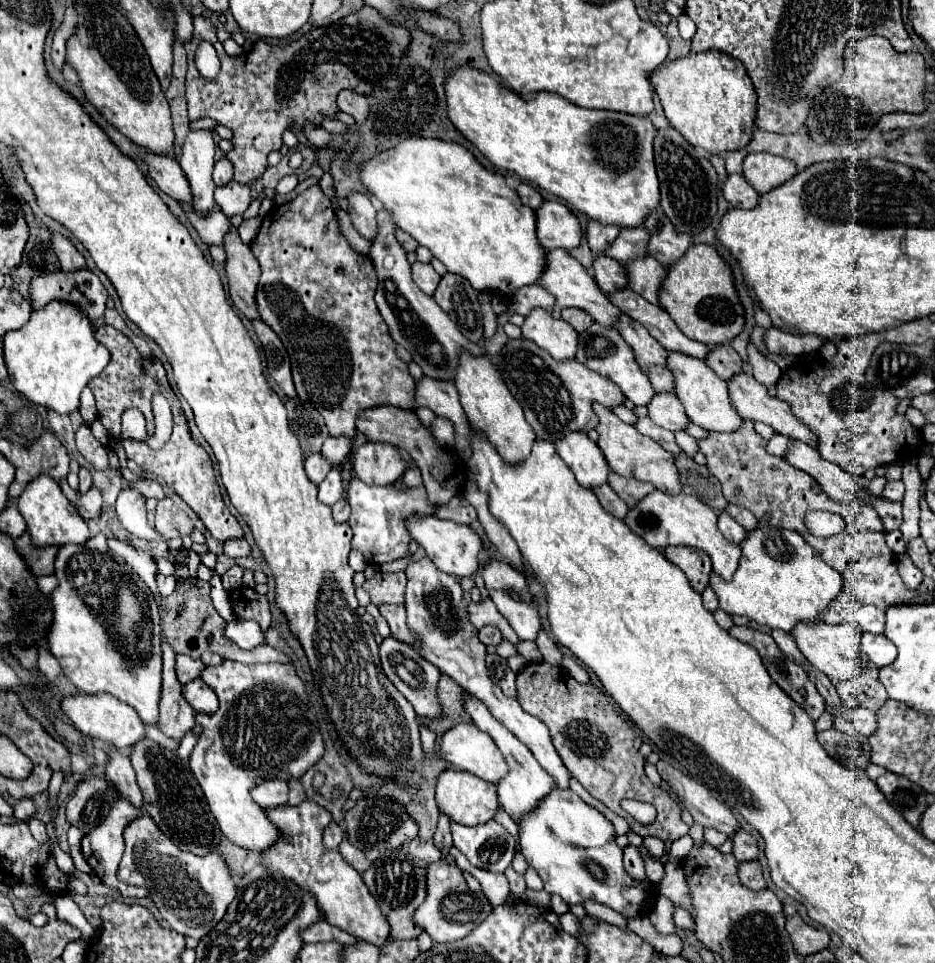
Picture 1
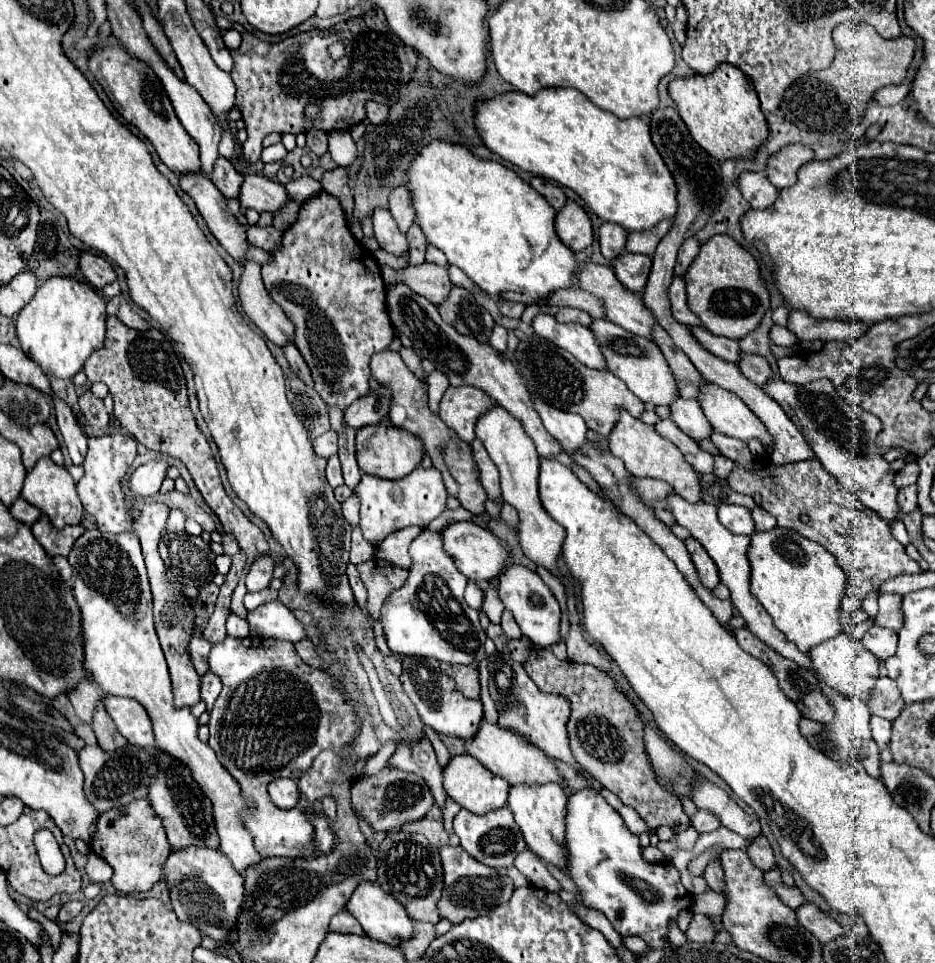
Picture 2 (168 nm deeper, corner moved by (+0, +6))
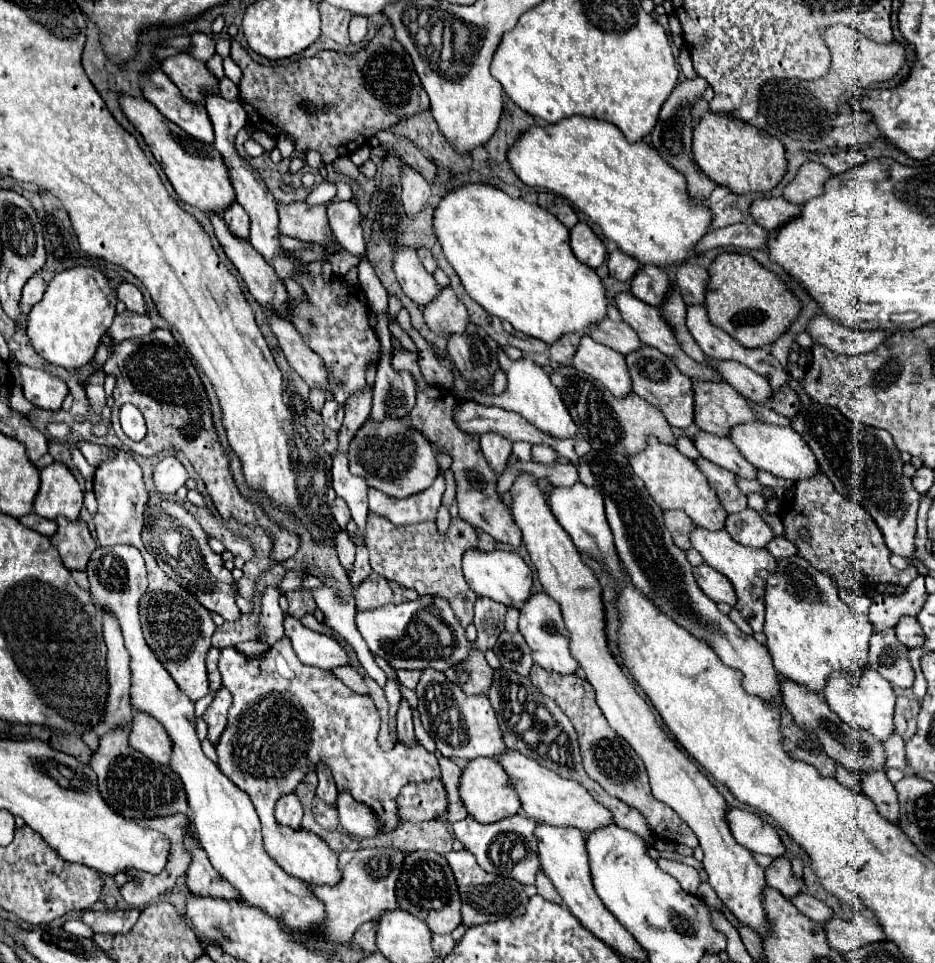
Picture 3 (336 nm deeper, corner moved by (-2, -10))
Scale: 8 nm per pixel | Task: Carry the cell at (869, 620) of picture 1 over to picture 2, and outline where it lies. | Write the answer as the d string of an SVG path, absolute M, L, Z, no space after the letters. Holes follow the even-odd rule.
M879 594L879 610L875 616L871 616L875 626L899 630L901 628L901 596L895 594Z

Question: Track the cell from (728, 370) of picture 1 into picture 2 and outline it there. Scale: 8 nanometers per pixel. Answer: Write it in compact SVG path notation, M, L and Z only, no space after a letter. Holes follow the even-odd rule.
M741 352L741 358L737 362L737 368L745 374L747 380L757 382L759 386L765 384L765 380L769 380L769 376L771 376L771 370L769 370L767 360L761 358L761 356L753 356L753 354L743 354Z

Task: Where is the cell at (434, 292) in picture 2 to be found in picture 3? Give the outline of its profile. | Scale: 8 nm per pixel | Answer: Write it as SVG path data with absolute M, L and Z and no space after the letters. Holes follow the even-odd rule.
M441 288L439 296L423 310L423 314L429 330L443 338L451 334L463 334L469 322L463 302L459 302L451 288Z

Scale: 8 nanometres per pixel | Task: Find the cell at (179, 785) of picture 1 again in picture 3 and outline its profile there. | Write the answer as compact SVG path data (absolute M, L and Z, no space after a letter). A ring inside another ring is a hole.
M195 836L187 838L187 848L191 848L193 860L187 868L187 886L193 894L211 896L211 898L225 898L225 900L239 900L241 894L233 888L209 862L207 854L203 852L201 844Z

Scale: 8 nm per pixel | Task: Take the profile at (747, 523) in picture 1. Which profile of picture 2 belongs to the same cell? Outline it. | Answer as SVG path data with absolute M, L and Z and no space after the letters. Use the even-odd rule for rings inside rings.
M753 508L751 510L751 516L753 516L753 520L755 520L755 530L757 532L765 532L765 530L771 530L777 522L775 522L775 518L769 514L769 512L765 512L763 508Z

